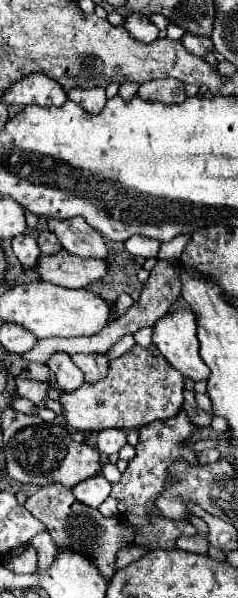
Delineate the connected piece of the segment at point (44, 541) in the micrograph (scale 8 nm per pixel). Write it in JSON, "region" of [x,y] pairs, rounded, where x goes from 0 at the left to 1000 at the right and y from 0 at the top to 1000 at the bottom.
{"region":[[[176,888],[168,895],[151,895],[134,901],[134,908],[151,908],[151,918],[168,921],[168,941],[160,941],[168,955],[160,958],[185,958],[193,948],[218,945],[218,935],[235,928],[235,908],[218,905],[218,898],[210,898],[202,888]]]}

